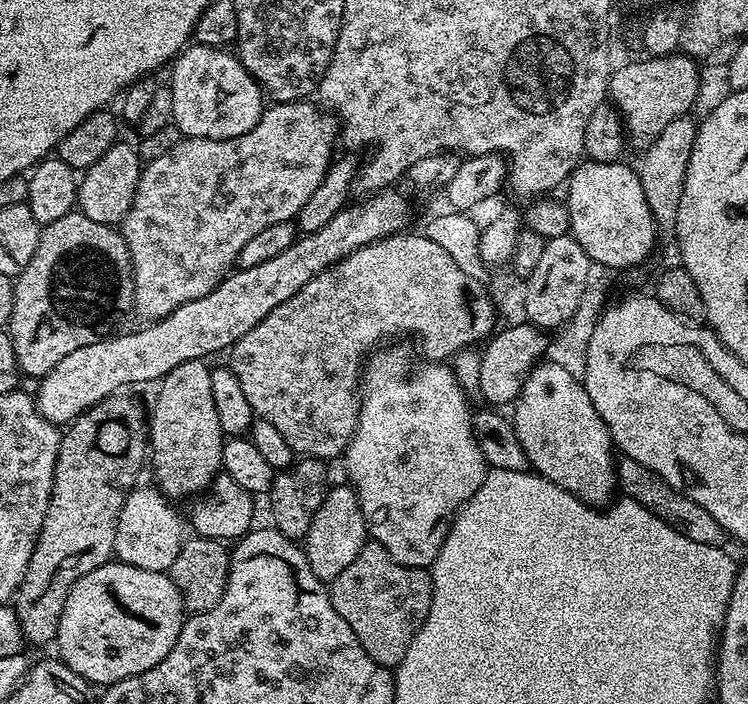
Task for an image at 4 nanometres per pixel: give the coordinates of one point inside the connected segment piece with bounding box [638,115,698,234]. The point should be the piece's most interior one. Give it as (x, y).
(662, 170)

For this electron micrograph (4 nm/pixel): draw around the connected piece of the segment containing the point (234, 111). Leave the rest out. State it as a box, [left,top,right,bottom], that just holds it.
[170,42,266,140]

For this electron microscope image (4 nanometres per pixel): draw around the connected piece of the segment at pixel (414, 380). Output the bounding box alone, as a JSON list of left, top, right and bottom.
[342,346,486,569]

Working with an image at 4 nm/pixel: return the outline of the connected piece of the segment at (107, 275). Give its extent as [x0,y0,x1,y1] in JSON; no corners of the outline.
[6,210,134,377]

